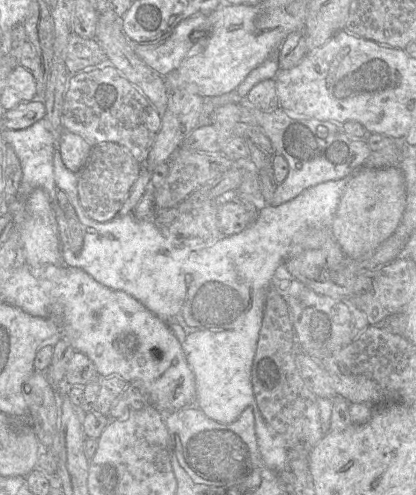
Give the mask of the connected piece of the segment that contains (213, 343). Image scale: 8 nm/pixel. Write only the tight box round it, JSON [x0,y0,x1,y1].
[2,118,354,471]

